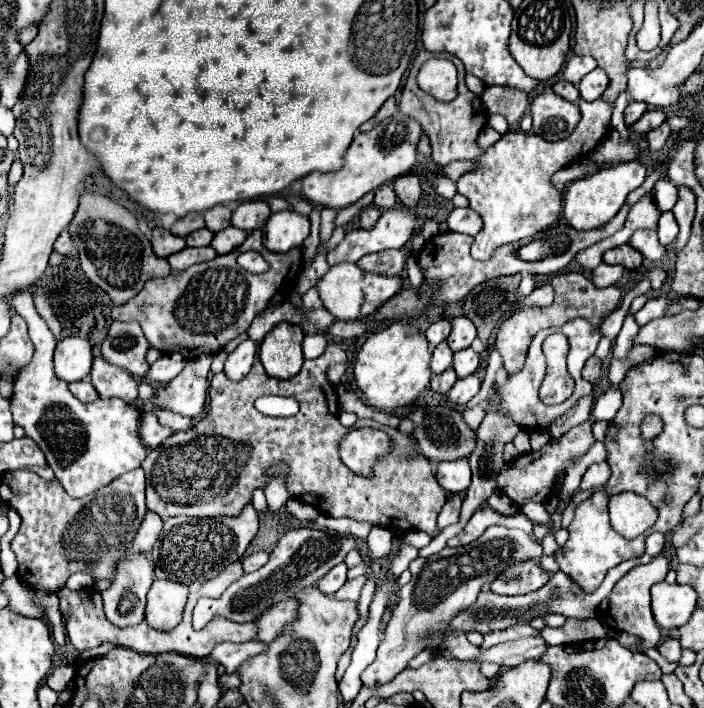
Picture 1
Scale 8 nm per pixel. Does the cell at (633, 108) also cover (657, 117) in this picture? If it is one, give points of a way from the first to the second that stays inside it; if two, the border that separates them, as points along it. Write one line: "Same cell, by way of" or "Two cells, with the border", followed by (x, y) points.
Two cells, with the border (628, 126), (636, 124), (636, 121), (639, 121), (640, 117), (642, 117), (642, 115), (647, 110), (650, 109)

